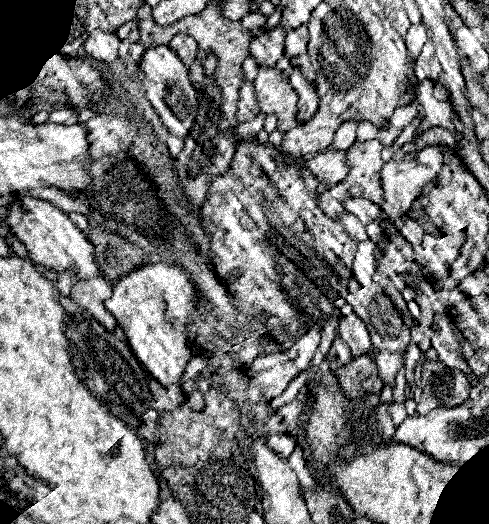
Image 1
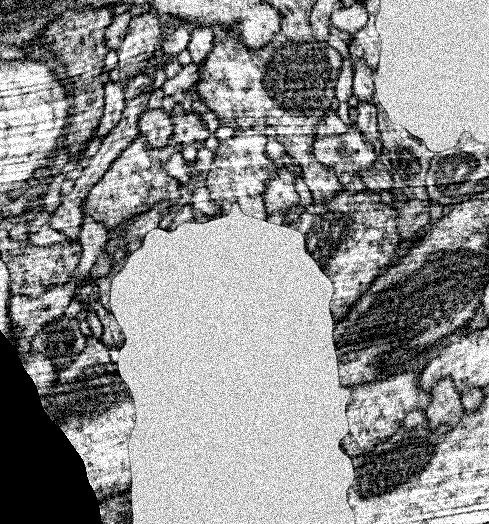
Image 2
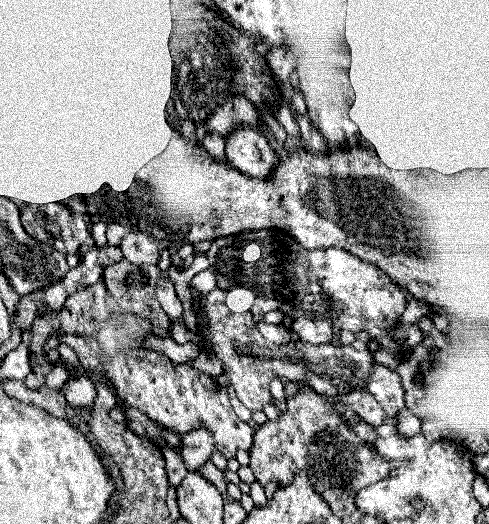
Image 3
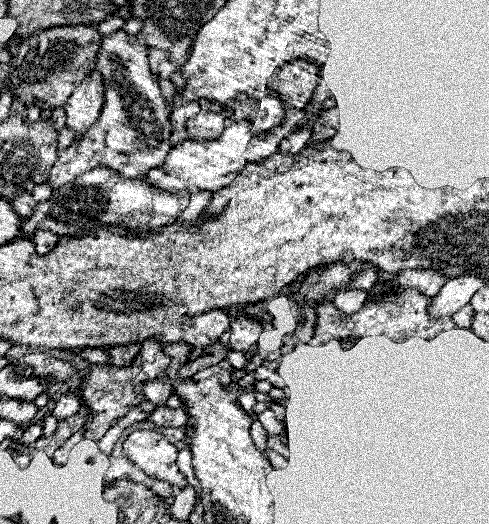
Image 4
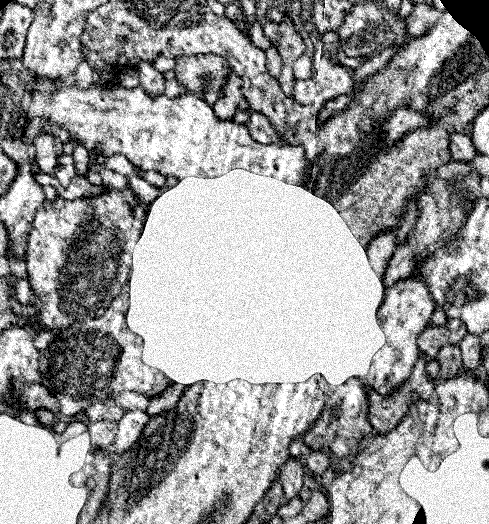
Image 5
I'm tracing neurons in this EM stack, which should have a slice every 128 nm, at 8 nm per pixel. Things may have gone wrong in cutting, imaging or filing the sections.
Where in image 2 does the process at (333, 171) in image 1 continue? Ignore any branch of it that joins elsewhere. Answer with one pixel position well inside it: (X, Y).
(280, 193)

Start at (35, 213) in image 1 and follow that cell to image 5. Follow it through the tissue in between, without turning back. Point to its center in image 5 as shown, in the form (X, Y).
(382, 359)

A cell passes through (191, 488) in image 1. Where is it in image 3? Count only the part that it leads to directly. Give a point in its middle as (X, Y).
(199, 57)

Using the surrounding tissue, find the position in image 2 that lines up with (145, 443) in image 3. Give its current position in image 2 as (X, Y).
(89, 140)

